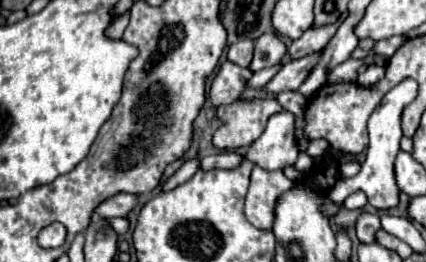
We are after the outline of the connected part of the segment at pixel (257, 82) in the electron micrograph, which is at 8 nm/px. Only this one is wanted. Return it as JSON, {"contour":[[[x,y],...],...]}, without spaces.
{"contour":[[[276,64],[276,66],[272,66],[272,68],[264,68],[264,70],[256,72],[256,74],[248,80],[248,86],[246,86],[246,88],[262,88],[264,84],[268,84],[268,82],[272,80],[272,76],[280,70],[280,66],[282,66],[282,64]]]}

